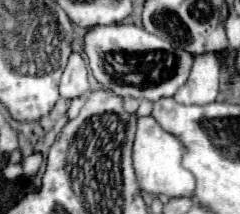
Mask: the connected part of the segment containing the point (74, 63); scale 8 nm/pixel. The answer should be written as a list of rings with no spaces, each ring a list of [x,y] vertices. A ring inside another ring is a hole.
[[[71,52],[67,68],[63,72],[59,92],[63,98],[77,98],[89,94],[89,82],[87,82],[87,64],[81,54]]]

